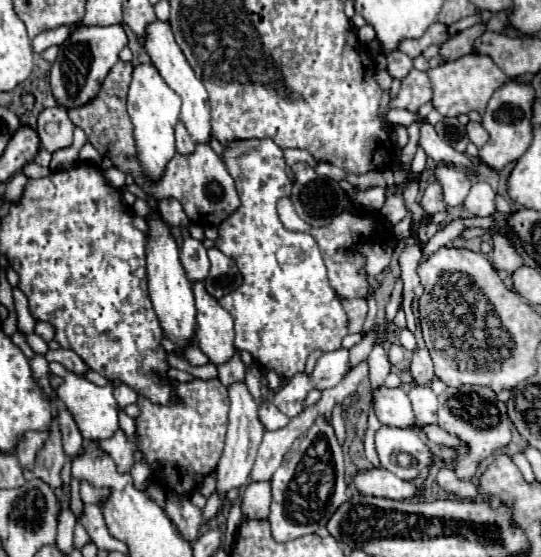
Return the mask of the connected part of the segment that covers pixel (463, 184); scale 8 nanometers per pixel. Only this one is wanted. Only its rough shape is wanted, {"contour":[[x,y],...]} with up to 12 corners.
{"contour":[[438,164],[436,182],[446,206],[460,206],[470,188],[466,174]]}

